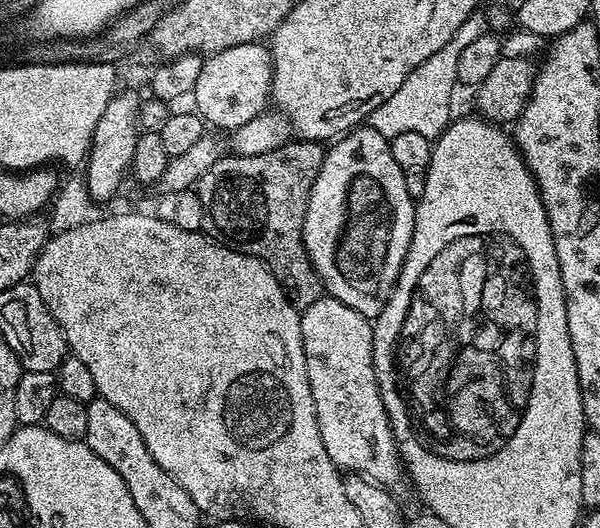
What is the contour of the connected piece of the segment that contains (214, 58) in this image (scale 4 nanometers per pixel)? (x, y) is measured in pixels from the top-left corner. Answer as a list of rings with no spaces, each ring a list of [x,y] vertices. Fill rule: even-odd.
[[[253,41],[209,54],[203,60],[200,79],[192,94],[193,108],[207,126],[225,131],[238,129],[248,119],[256,119],[271,100],[270,88],[274,82],[274,61],[265,44]],[[267,101],[267,105],[266,105]]]

